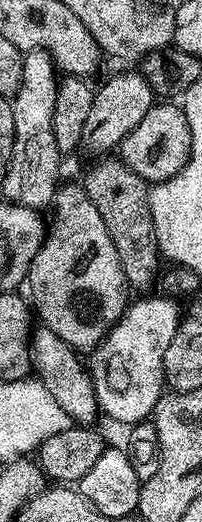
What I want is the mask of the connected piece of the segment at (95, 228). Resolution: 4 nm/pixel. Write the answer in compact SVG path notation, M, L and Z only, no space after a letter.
M81 183L65 184L54 189L52 205L54 225L52 223L49 225L46 239L30 267L28 296L37 319L39 316L42 319L39 321L44 322L45 327L51 328L56 335L64 338L64 342L68 342L68 346L76 350L83 350L82 348L93 350L125 314L128 307L128 299L126 300L128 281L120 266L120 254L116 254L112 234L108 234L108 226L104 226L104 218L100 210L92 206Z

